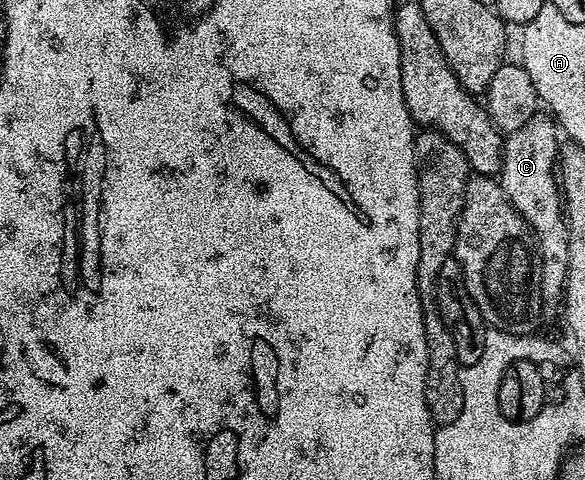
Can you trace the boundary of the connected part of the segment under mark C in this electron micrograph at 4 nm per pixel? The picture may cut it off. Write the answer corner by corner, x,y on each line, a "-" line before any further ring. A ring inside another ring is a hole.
539,112
516,132
505,135
502,144
502,172
500,181
512,208
534,231
536,245
542,259
542,301
547,307
563,301
568,276
568,228
560,182
556,177
556,163
560,158
560,127
553,117

